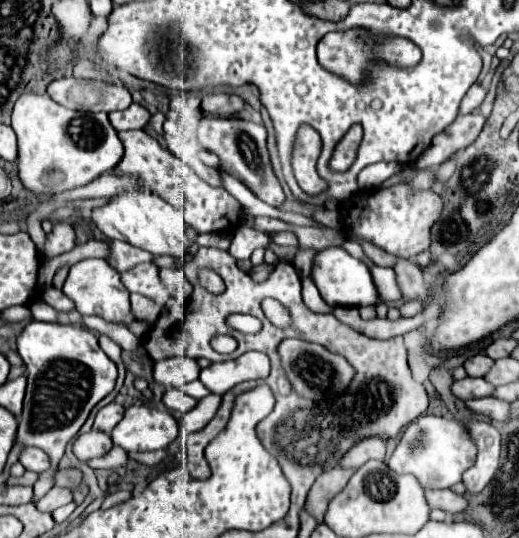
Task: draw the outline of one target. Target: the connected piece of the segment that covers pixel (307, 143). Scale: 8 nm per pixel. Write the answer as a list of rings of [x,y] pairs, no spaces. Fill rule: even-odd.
[[[302,125],[296,133],[294,151],[292,151],[292,169],[301,189],[314,195],[326,189],[326,183],[316,173],[316,161],[320,155],[320,135],[310,127]]]

